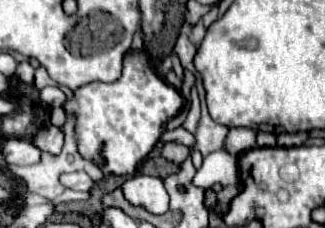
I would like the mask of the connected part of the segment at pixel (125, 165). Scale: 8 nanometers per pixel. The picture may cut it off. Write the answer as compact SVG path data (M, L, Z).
M134 48L124 56L120 80L112 84L86 84L74 90L72 98L64 102L66 114L76 114L76 137L81 156L92 160L102 172L114 176L128 176L138 170L142 160L156 148L164 124L174 118L180 108L180 92L152 70L148 54Z

